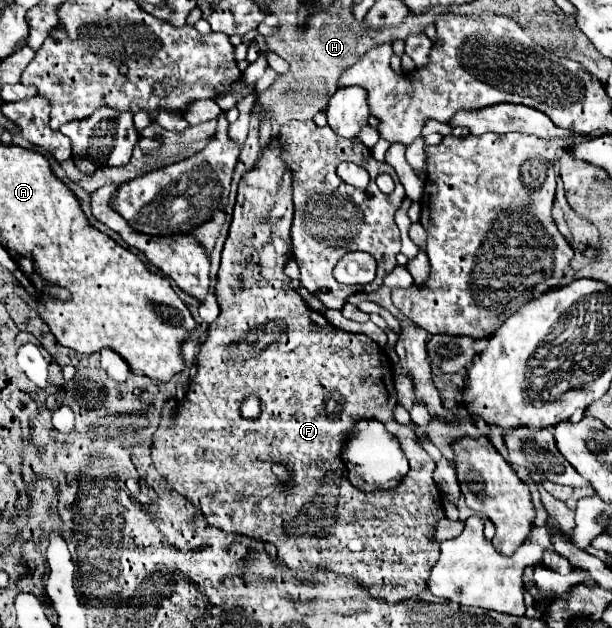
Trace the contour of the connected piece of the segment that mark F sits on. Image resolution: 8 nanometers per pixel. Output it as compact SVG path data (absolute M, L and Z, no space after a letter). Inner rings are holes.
M272 140L272 144L266 150L262 150L254 170L244 174L244 178L238 186L238 200L236 200L236 206L234 206L234 220L230 224L230 234L228 234L228 240L226 240L224 250L222 250L222 264L220 264L218 284L216 284L216 300L218 300L218 306L220 306L220 316L210 326L206 342L200 344L198 372L194 376L194 386L186 392L186 398L180 406L176 406L174 402L168 402L164 406L160 428L154 434L154 446L152 446L154 466L174 490L178 490L188 502L192 502L204 514L204 518L210 526L220 528L224 532L236 532L236 534L244 534L244 536L274 544L276 552L278 552L278 558L288 568L304 570L304 572L316 572L318 568L324 568L324 570L336 572L342 578L356 580L360 586L364 586L368 590L368 594L372 598L378 598L378 600L384 600L384 602L390 602L390 604L408 600L408 598L416 598L426 588L424 582L428 578L428 570L432 570L432 566L436 564L436 558L440 556L438 544L430 542L430 538L434 534L434 526L444 518L442 496L438 492L438 486L432 480L432 472L434 472L436 464L432 462L428 452L416 442L416 436L412 434L412 430L394 420L392 410L396 406L396 390L394 390L390 358L386 356L386 352L374 340L370 340L366 334L352 334L352 332L344 332L344 330L332 326L322 314L308 310L308 306L302 300L298 300L298 304L294 306L294 312L286 310L288 316L284 314L284 318L282 318L284 322L280 320L276 324L276 332L260 332L260 294L262 294L262 300L266 300L272 294L276 296L276 292L280 292L280 290L282 292L292 292L292 290L282 288L288 282L288 278L284 274L284 264L292 256L292 248L288 246L288 240L283 240L273 232L269 219L269 214L272 218L272 212L292 212L292 174L286 168L286 164L282 162L282 148L278 146L276 140ZM248 394L256 394L262 400L262 414L256 420L244 420L240 416L240 404ZM362 418L372 418L372 420L382 422L398 438L400 446L404 448L406 458L410 460L410 472L404 478L404 482L400 482L400 486L396 486L396 490L388 490L388 492L378 492L376 490L372 494L364 494L360 490L354 490L354 486L348 482L348 470L344 470L344 464L340 462L340 450L342 450L342 442L344 442L344 432L350 430ZM274 464L286 464L286 466L292 466L292 470L296 470L296 490L284 490L284 486L280 486L280 482L276 482L276 475L272 471Z

